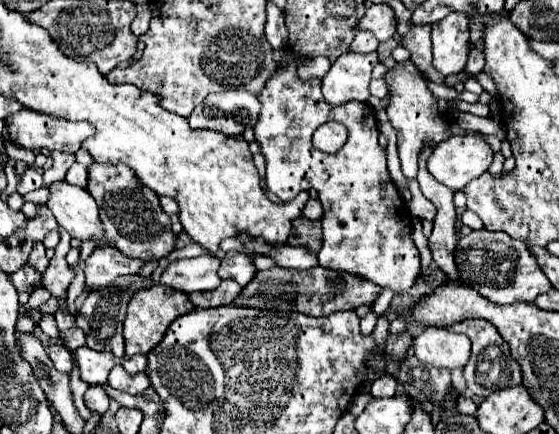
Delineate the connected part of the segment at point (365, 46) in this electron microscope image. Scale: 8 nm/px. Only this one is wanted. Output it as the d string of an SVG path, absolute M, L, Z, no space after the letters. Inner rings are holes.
M359 31L351 43L351 51L355 53L371 53L375 51L379 45L379 41L375 41L375 35L373 33L367 33L367 31Z

